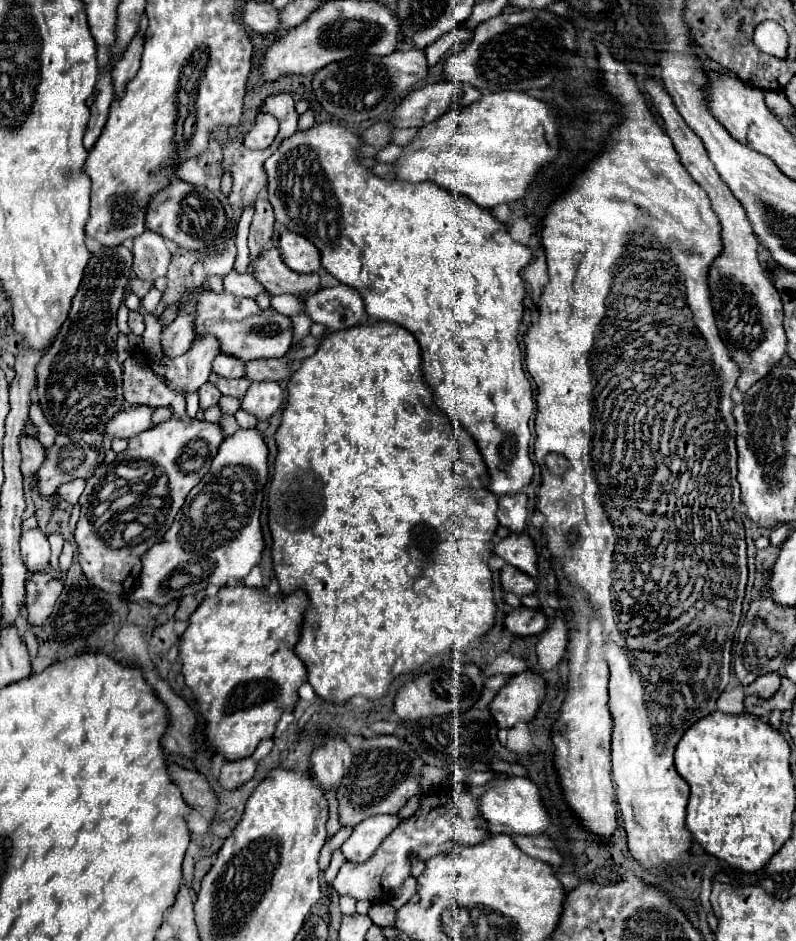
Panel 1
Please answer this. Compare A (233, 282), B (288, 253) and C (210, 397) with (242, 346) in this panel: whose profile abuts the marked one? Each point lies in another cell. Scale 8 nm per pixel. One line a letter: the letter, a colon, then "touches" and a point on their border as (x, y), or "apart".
A: touches (238, 296)
B: apart
C: apart

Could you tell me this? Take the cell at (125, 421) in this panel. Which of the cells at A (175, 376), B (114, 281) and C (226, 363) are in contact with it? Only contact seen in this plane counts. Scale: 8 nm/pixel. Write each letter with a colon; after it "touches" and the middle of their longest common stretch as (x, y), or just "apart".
A: apart
B: touches (111, 419)
C: apart

